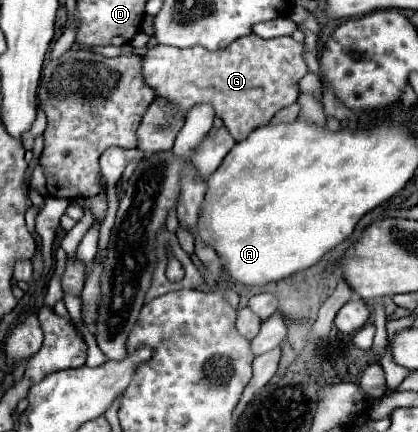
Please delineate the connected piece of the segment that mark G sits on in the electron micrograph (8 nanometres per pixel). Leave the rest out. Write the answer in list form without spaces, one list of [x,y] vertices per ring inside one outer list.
[[[255,34],[243,36],[241,40],[235,40],[231,46],[223,50],[207,50],[203,46],[193,48],[175,48],[175,46],[153,46],[143,56],[143,78],[149,88],[155,90],[155,98],[163,98],[169,104],[173,104],[183,116],[197,106],[197,104],[211,104],[215,110],[215,116],[219,116],[225,122],[225,128],[231,132],[231,136],[241,142],[253,128],[267,124],[281,108],[291,106],[297,102],[299,92],[297,84],[307,74],[307,64],[303,58],[303,42],[295,42],[291,36],[281,38],[259,38]]]

